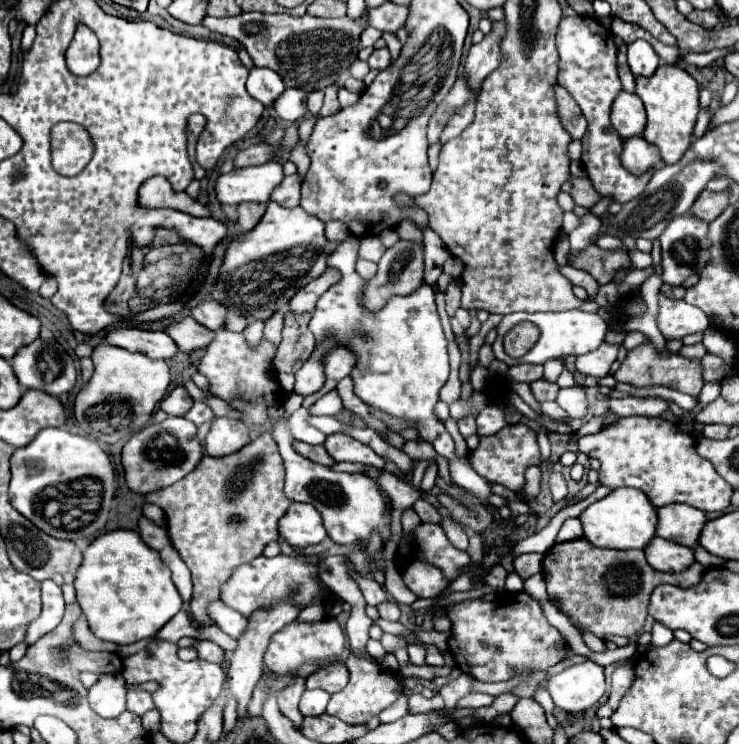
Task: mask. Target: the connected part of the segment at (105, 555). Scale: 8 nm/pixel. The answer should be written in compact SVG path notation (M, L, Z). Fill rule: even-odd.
M112 530L98 536L84 550L84 562L76 572L74 588L76 600L86 616L92 634L100 640L108 640L114 644L132 644L154 636L182 608L182 598L172 584L170 570L160 560L160 554L144 544L136 530Z

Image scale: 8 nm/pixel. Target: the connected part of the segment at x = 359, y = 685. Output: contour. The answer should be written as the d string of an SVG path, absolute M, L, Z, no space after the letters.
M348 658L346 668L350 670L350 682L342 692L330 696L326 712L348 722L348 724L368 722L372 716L378 716L384 708L388 708L402 694L402 686L400 686L398 678L394 678L394 674L390 674L390 672L384 672L376 664L362 662L362 660L356 660L356 658Z

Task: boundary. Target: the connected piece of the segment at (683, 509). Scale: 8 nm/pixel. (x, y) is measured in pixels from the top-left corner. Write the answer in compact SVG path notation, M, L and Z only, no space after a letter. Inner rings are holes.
M668 504L656 508L656 516L656 536L688 548L698 544L700 530L706 524L706 514L686 504Z

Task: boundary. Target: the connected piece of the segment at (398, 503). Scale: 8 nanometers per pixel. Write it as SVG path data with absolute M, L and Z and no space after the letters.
M384 472L380 476L380 484L392 498L392 542L396 542L400 538L400 534L402 534L402 524L400 524L402 512L412 506L412 498L418 500L420 492L416 488L412 488L408 482L398 480L390 472Z

